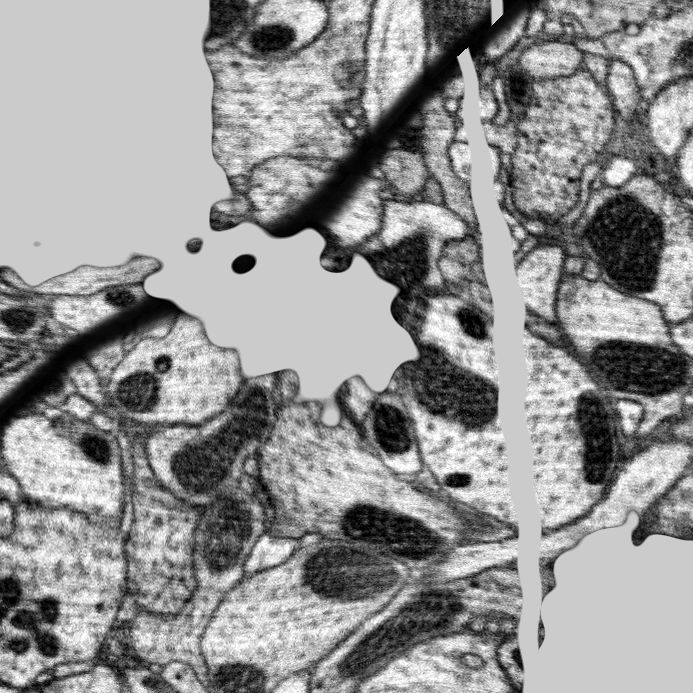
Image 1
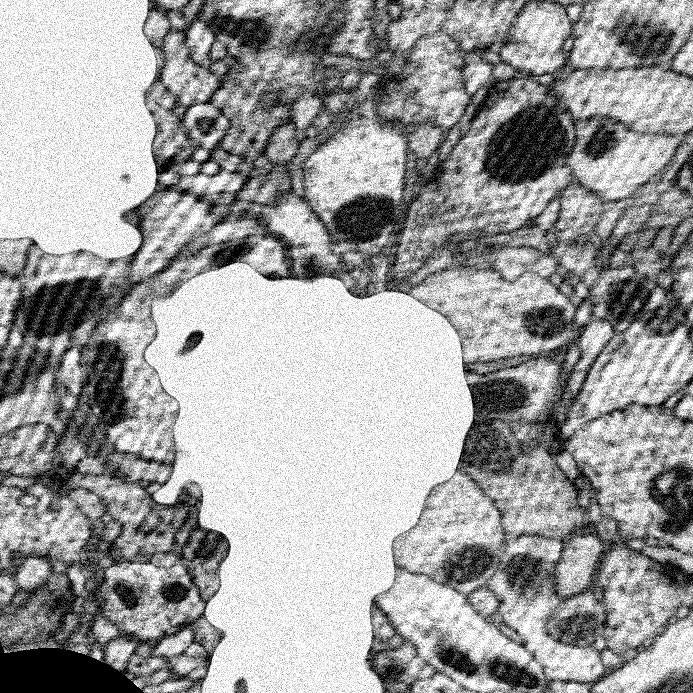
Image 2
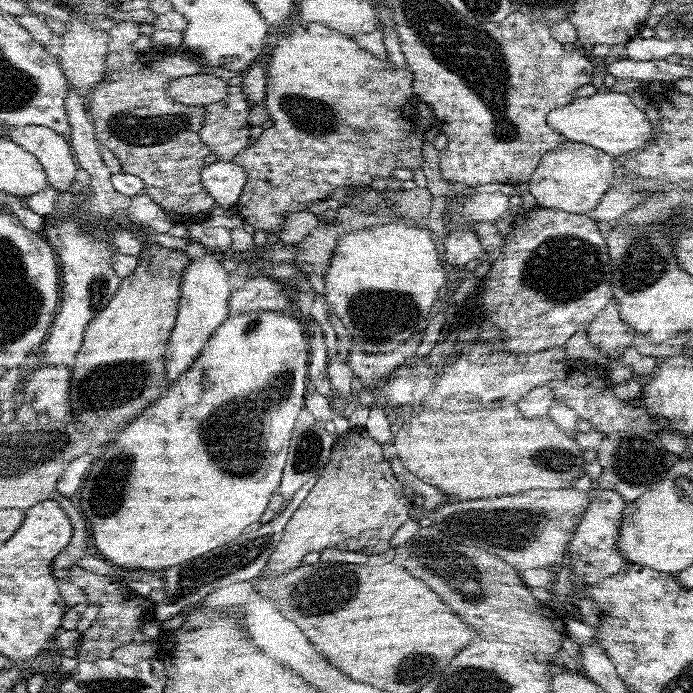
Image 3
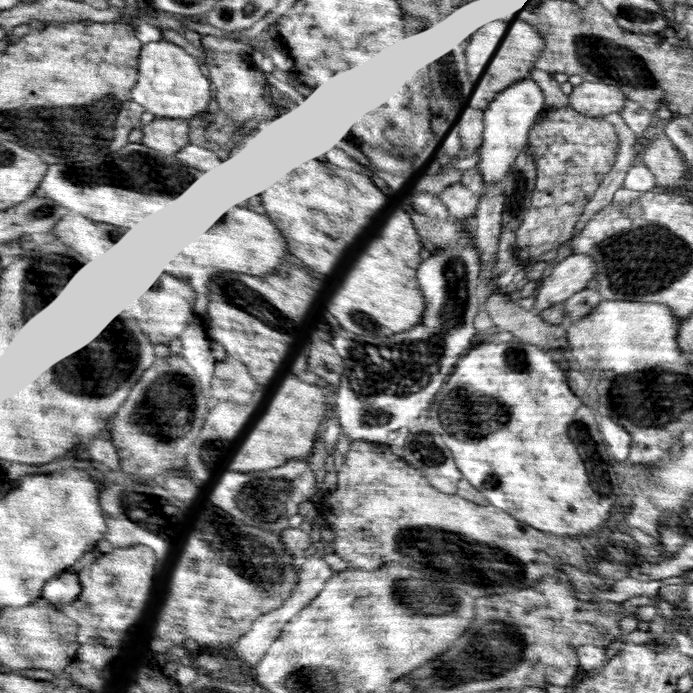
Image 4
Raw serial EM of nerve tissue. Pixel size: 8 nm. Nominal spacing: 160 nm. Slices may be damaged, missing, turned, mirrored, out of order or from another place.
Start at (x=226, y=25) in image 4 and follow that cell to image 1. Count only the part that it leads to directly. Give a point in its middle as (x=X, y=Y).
(x=291, y=23)

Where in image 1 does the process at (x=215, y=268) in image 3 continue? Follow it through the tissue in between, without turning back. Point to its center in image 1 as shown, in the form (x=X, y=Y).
(x=537, y=281)

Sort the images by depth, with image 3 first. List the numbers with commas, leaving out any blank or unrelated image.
3, 2, 1, 4

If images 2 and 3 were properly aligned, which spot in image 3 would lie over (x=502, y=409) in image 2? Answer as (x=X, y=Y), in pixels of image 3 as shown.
(x=470, y=535)

